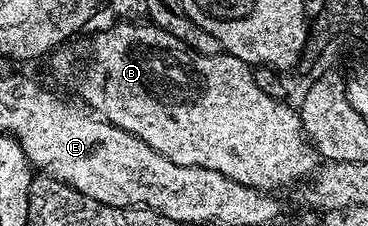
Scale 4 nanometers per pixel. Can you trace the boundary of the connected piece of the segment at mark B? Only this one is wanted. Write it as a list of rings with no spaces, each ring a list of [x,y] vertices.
[[[135,20],[116,23],[92,36],[83,59],[75,58],[68,48],[56,49],[53,54],[56,76],[67,82],[75,81],[76,92],[103,121],[145,140],[149,148],[175,164],[209,168],[249,188],[279,192],[282,186],[291,186],[316,173],[317,155],[303,131],[298,109],[267,96],[257,86],[252,67],[246,62],[226,52],[202,54],[177,40],[177,36],[169,36],[169,32],[150,24],[138,26]]]

